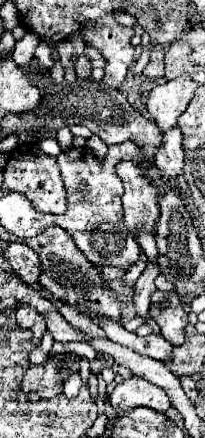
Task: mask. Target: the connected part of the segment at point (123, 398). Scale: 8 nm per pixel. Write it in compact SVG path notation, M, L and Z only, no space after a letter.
M132 376L130 380L120 382L110 396L110 404L122 412L138 406L146 406L156 412L166 412L170 408L166 392L140 376Z

